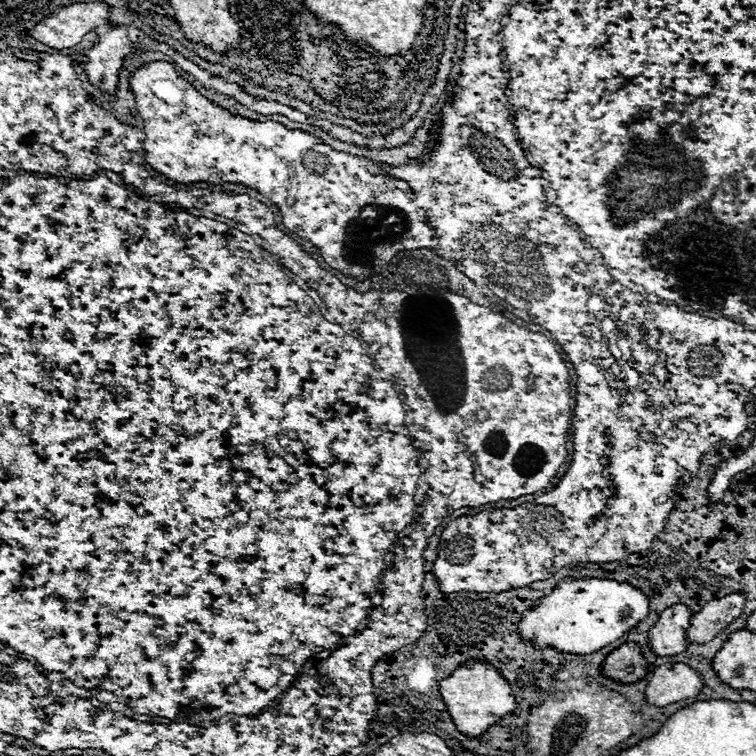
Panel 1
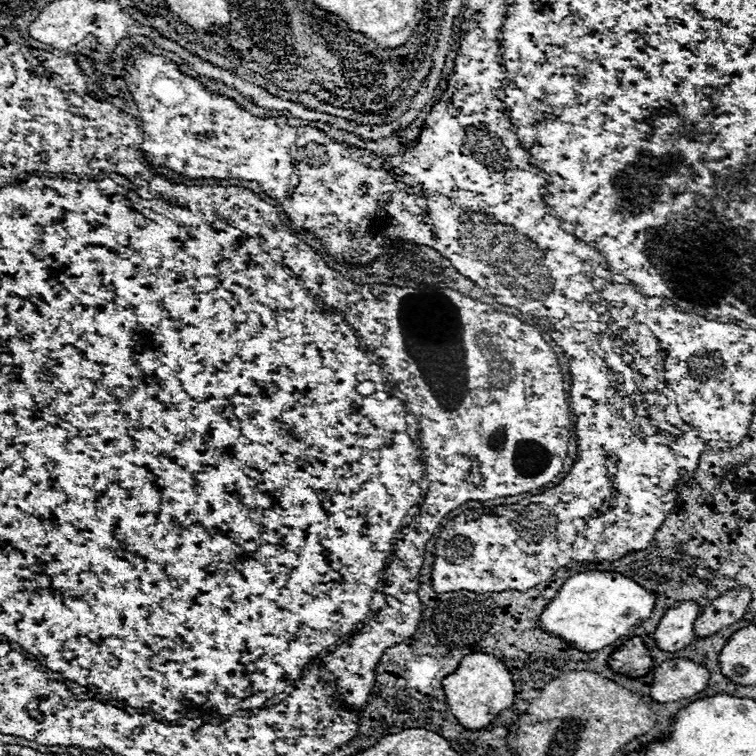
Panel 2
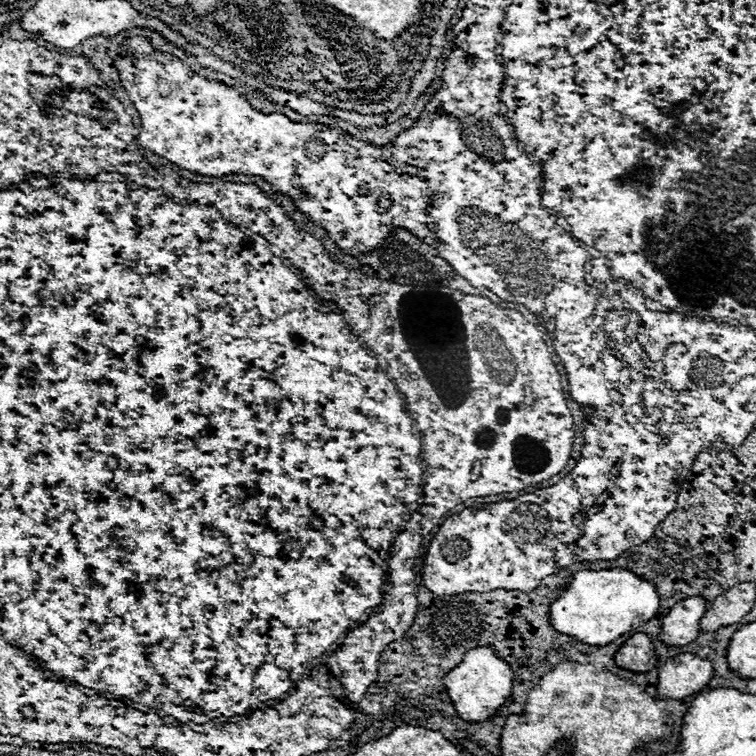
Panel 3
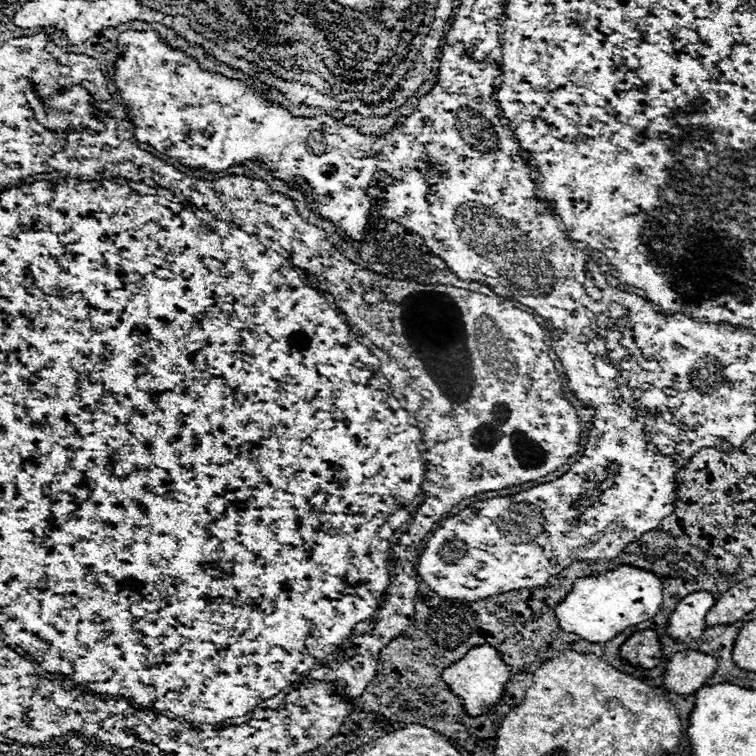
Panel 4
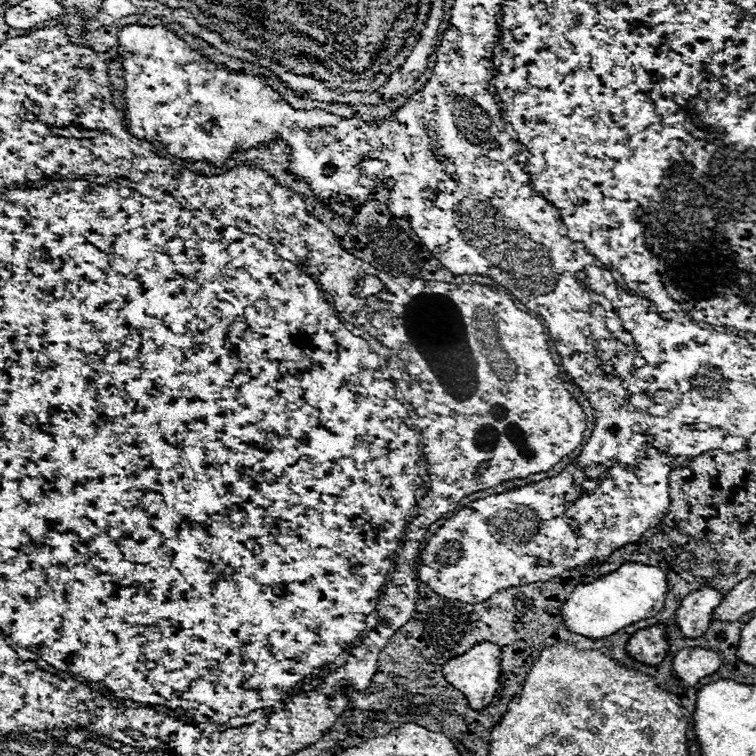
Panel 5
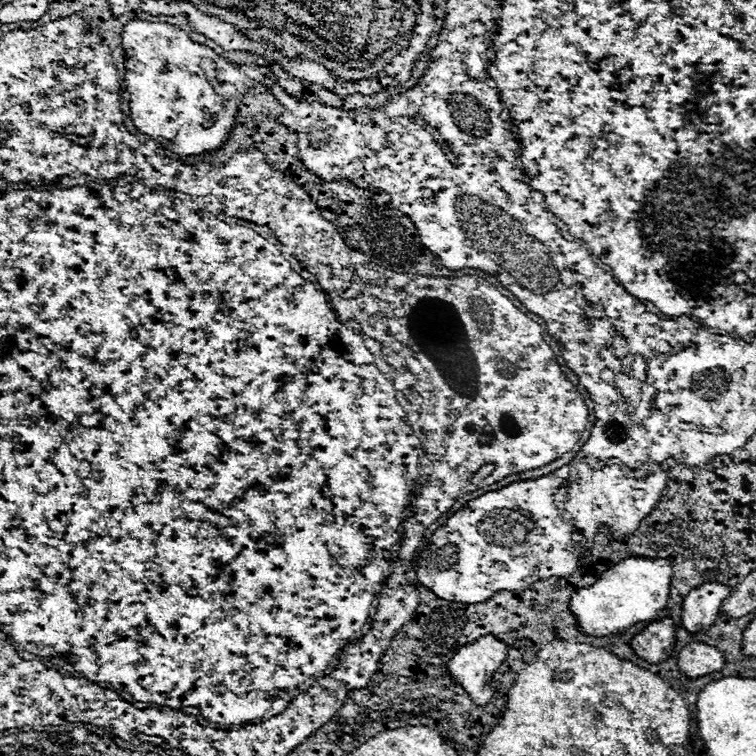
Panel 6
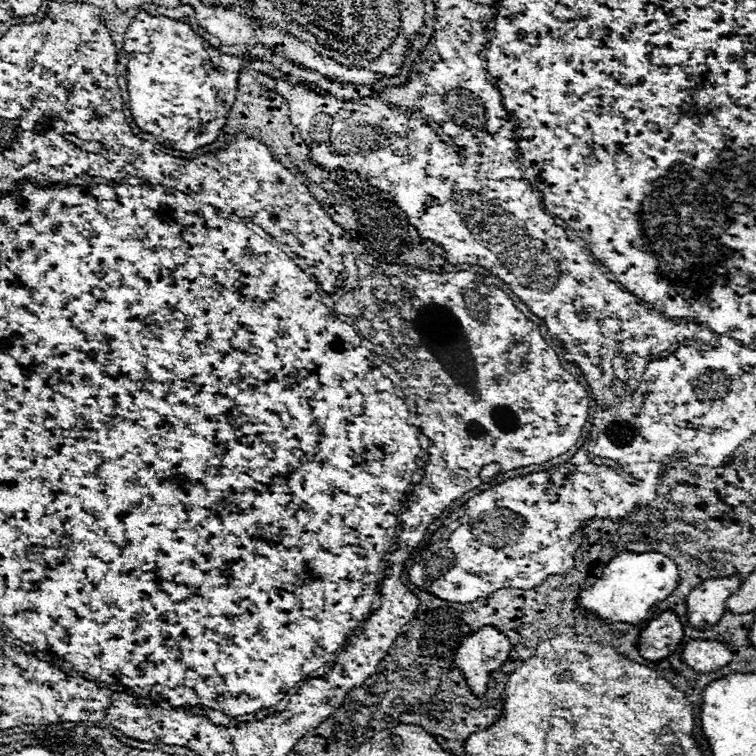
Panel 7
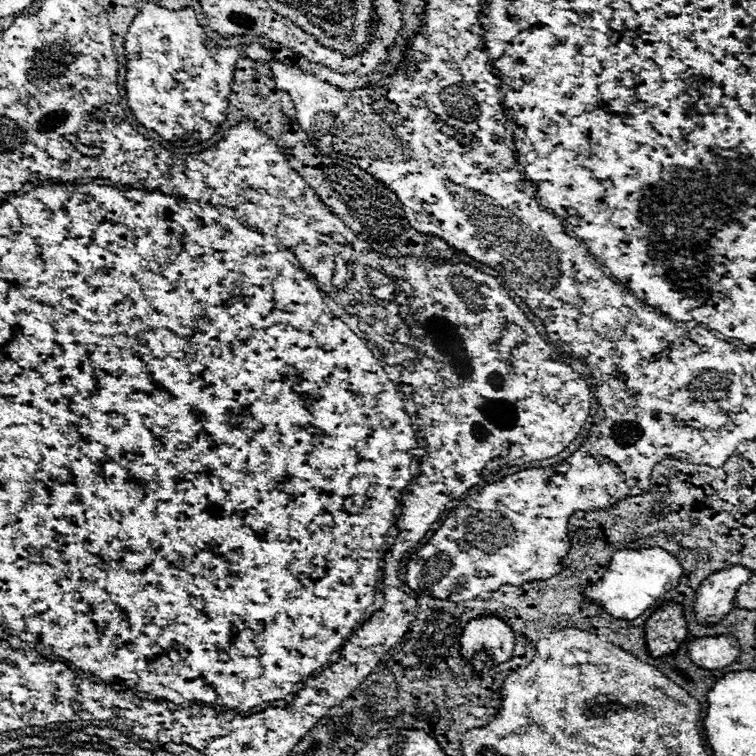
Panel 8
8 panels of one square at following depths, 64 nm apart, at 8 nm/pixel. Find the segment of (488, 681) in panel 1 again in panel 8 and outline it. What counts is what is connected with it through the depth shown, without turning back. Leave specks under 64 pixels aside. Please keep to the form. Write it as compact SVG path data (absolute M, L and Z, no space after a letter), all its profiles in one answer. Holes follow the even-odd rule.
M498 612L470 620L462 632L462 654L466 658L482 648L490 648L494 652L492 656L496 664L502 664L512 656L514 632L512 626L498 616Z

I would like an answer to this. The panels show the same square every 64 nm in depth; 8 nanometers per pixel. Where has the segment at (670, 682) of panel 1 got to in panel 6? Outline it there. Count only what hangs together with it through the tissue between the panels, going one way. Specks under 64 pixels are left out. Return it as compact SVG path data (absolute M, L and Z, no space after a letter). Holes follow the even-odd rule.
M692 642L684 646L678 654L680 670L692 678L706 676L710 672L718 672L722 670L724 664L726 664L724 654L718 648L702 644L702 642Z

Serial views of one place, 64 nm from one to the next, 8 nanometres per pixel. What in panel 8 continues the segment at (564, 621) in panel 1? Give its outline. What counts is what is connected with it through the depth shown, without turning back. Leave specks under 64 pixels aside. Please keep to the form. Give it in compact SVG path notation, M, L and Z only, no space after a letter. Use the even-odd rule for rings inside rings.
M644 548L644 550L618 550L606 574L590 588L586 588L586 598L600 602L606 612L610 612L614 618L634 620L642 616L662 594L678 586L678 580L682 576L684 568L680 566L678 558L670 552L664 552L662 548Z

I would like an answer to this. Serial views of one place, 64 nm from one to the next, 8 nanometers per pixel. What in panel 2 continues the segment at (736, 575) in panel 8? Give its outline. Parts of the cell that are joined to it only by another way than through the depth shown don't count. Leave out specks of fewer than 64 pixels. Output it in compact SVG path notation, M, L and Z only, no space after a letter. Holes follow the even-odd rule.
M692 600L676 602L676 606L668 608L666 614L660 618L660 626L656 628L658 648L666 652L676 652L692 644L692 640L696 640L694 622L700 612L702 608Z

